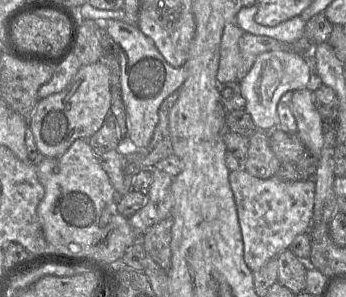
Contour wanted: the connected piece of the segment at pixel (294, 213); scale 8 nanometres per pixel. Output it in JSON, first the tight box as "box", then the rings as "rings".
{"box":[229,167,316,272],"rings":[[[243,167],[231,171],[229,182],[237,208],[238,221],[244,244],[244,261],[252,272],[261,269],[270,259],[290,245],[295,237],[309,232],[313,224],[316,185],[313,179],[283,181],[276,175],[261,179]]]}

